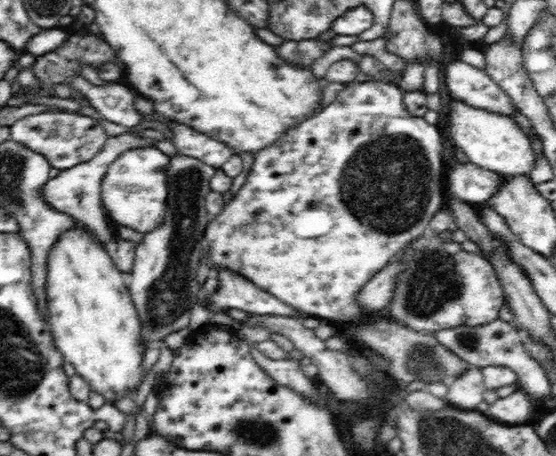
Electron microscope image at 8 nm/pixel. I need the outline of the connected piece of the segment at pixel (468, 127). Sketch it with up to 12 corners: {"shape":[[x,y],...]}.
{"shape":[[451,99],[446,130],[470,163],[528,175],[536,157],[511,116]]}

